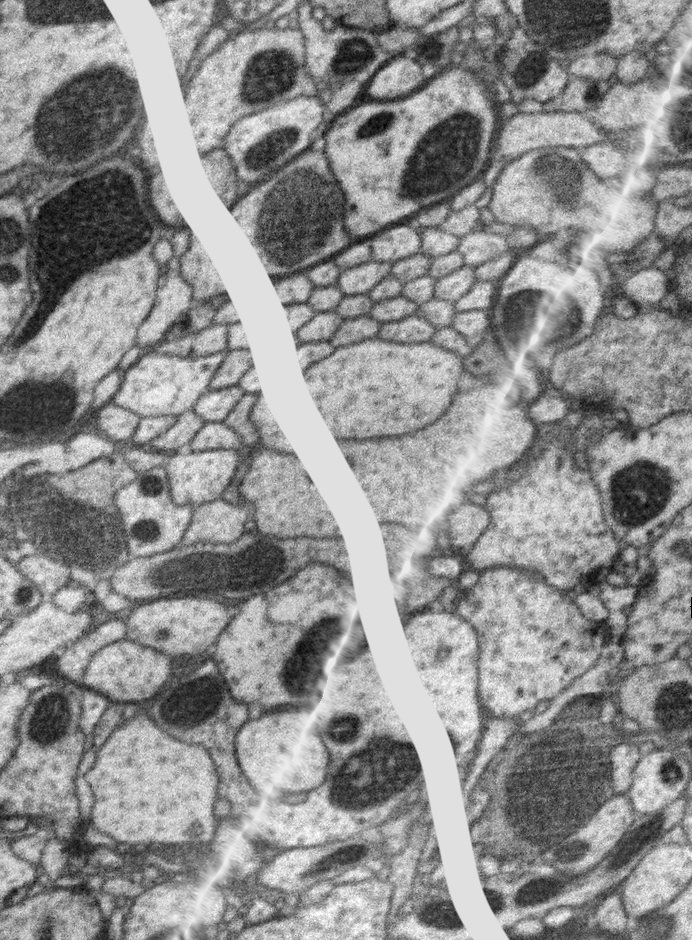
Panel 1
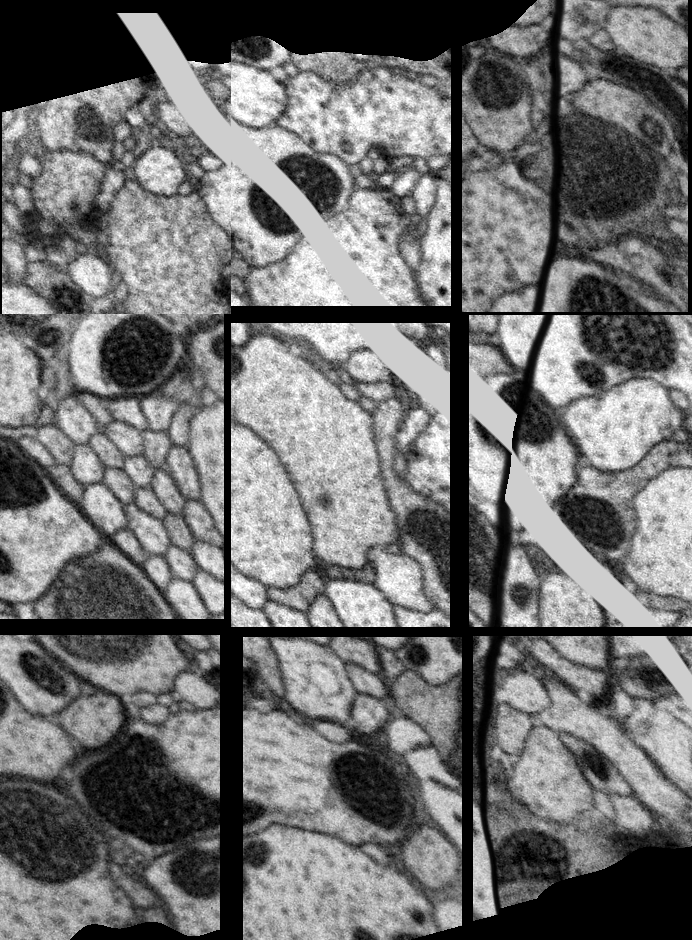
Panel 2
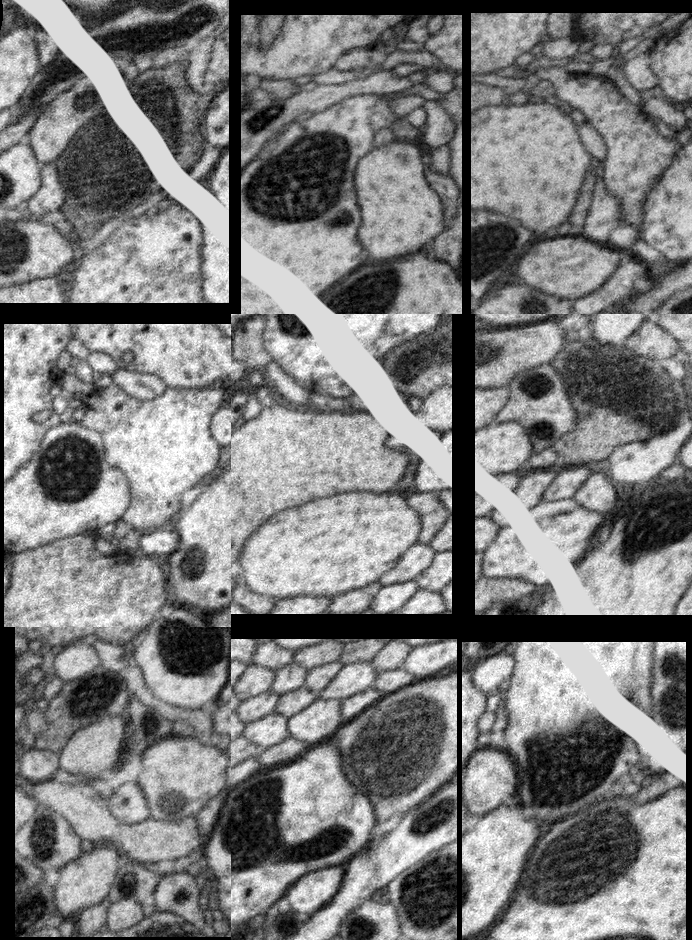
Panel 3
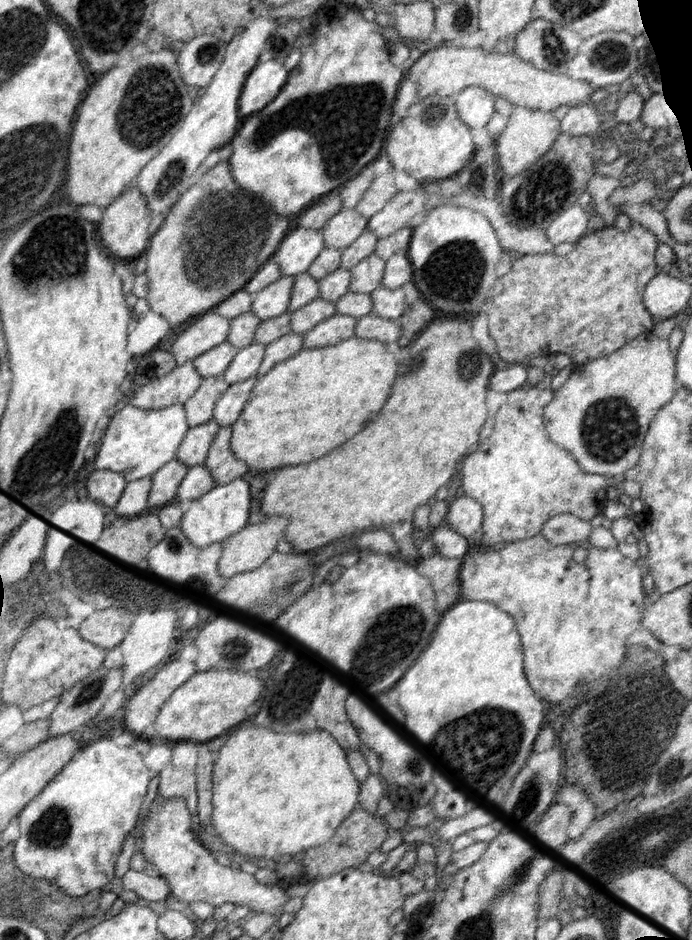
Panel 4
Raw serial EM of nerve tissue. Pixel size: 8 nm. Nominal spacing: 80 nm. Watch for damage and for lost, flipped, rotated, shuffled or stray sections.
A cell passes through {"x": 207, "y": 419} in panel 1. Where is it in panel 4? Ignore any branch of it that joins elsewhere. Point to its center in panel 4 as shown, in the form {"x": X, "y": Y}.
{"x": 191, "y": 450}

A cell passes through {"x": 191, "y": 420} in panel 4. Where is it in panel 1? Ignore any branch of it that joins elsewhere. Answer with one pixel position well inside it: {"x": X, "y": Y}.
{"x": 236, "y": 363}

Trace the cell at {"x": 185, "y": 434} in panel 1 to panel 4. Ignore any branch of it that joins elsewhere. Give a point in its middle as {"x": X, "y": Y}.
{"x": 163, "y": 484}

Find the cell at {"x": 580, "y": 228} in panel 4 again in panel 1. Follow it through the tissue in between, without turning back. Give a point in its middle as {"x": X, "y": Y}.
{"x": 646, "y": 287}

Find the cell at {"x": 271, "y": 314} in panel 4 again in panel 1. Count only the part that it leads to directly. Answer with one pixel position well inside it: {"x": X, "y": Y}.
{"x": 360, "y": 279}

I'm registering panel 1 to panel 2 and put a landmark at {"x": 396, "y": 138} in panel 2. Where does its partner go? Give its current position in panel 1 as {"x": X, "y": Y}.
{"x": 653, "y": 598}

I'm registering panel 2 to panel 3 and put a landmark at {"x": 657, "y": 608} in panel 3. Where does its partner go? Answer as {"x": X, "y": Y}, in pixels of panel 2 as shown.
{"x": 274, "y": 805}

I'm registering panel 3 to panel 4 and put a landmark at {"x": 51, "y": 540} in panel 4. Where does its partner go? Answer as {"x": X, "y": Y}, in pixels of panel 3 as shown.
{"x": 682, "y": 442}

